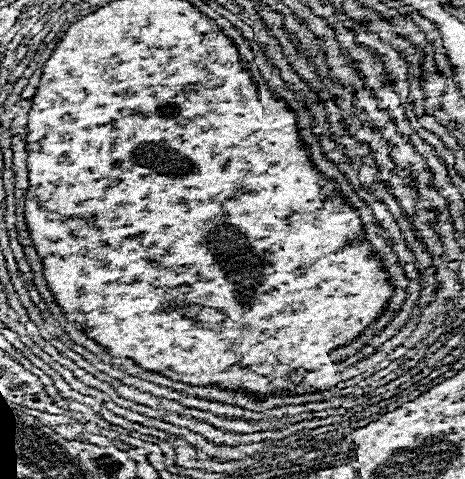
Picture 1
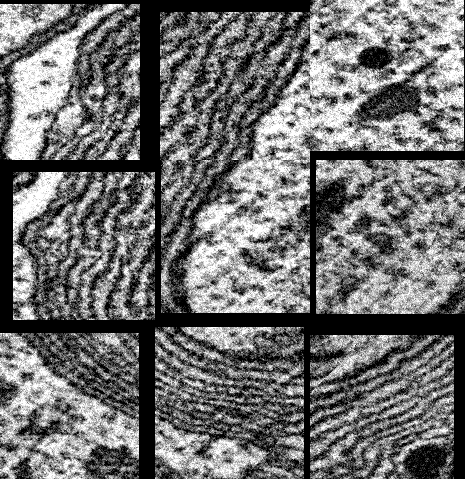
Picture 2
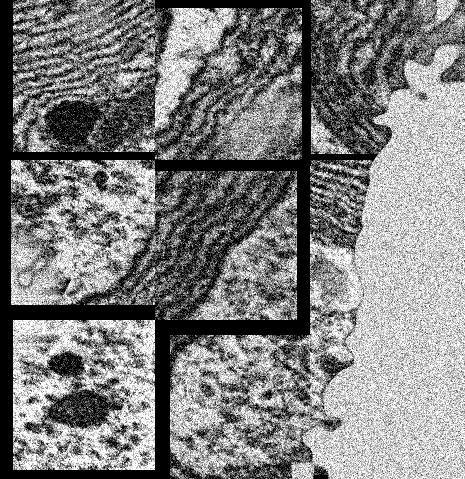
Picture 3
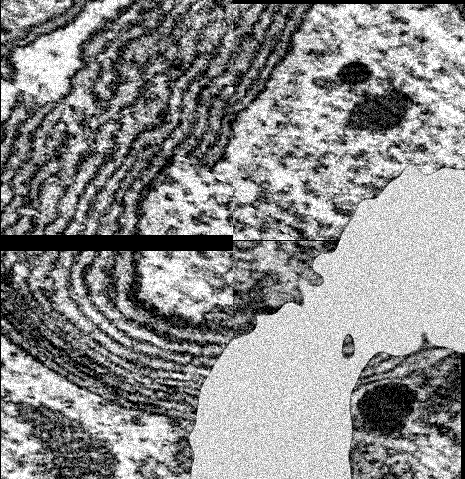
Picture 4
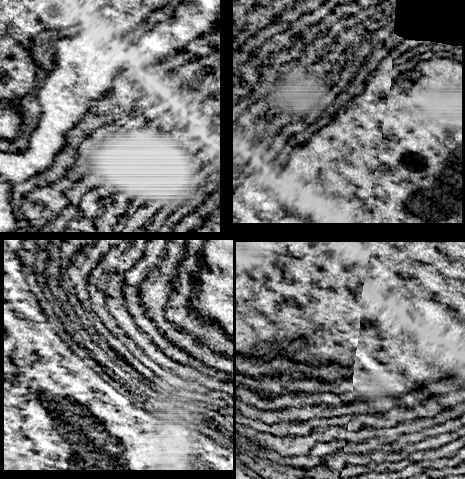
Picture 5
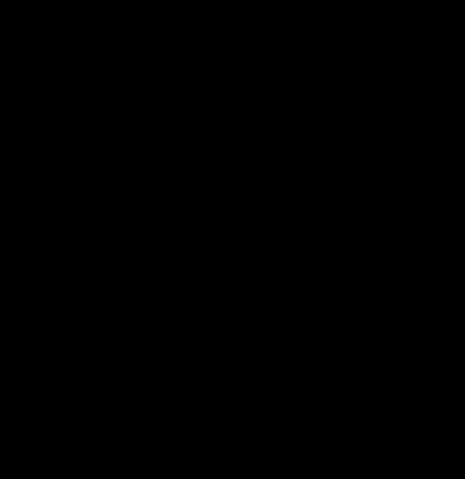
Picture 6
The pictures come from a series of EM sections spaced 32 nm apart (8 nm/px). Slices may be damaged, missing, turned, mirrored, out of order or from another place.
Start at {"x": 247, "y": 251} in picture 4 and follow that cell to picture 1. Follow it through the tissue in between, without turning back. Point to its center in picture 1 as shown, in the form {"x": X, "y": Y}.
{"x": 179, "y": 228}

